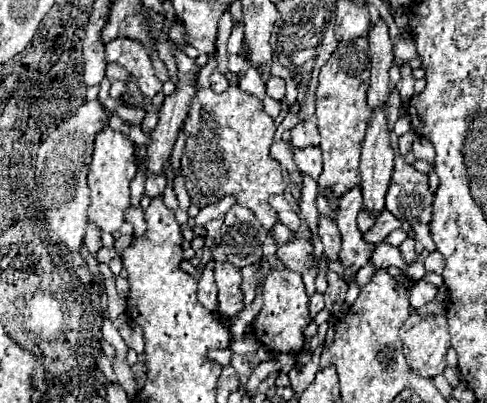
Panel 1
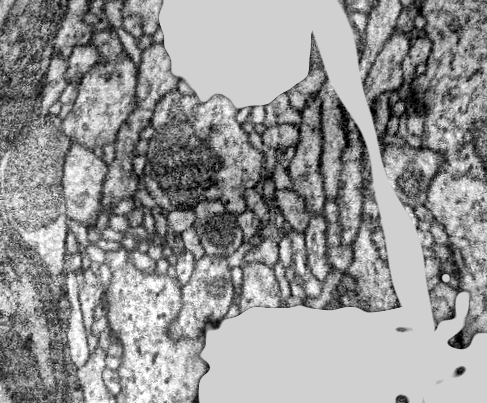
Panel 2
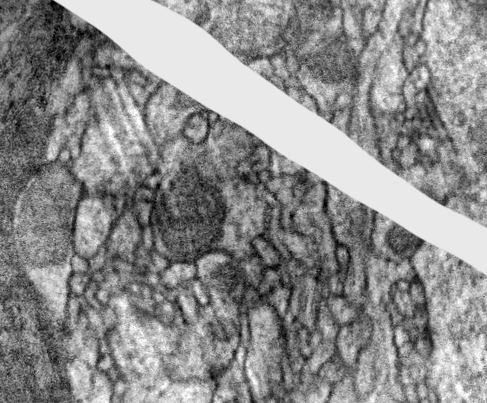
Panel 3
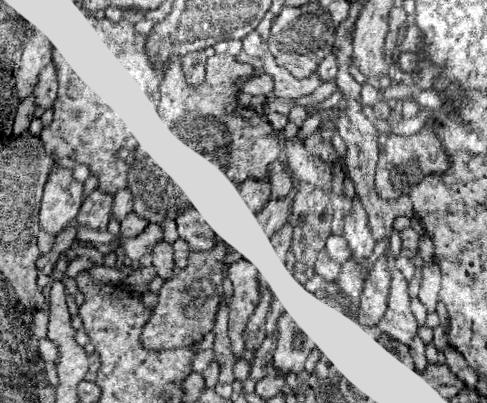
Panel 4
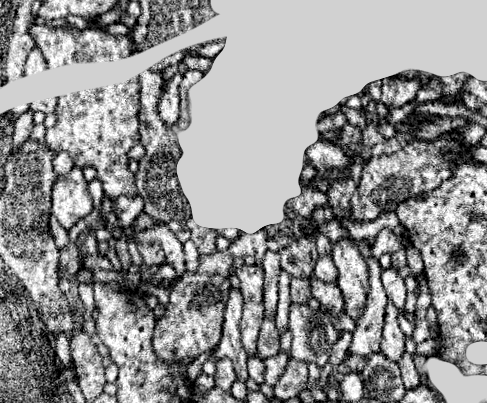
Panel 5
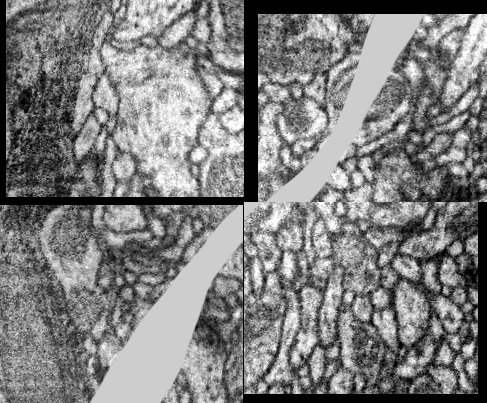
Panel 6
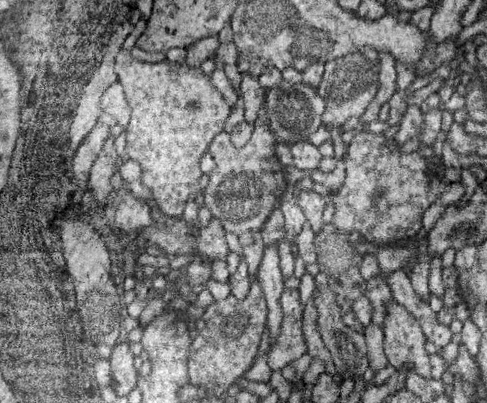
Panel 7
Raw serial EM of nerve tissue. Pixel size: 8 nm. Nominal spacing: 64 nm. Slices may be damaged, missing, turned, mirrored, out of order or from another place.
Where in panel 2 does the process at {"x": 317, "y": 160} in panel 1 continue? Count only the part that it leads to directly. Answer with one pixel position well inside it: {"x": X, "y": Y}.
{"x": 284, "y": 136}

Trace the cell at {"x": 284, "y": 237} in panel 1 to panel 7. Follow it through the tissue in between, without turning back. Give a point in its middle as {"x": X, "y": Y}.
{"x": 274, "y": 230}

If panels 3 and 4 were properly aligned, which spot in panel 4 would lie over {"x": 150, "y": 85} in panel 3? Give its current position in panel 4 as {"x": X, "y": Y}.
{"x": 149, "y": 21}

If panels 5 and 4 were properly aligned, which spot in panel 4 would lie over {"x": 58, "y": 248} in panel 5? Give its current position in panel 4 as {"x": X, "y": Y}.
{"x": 40, "y": 248}

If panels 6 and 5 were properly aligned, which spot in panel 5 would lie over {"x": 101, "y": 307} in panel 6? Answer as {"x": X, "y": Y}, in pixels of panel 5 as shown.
{"x": 68, "y": 310}

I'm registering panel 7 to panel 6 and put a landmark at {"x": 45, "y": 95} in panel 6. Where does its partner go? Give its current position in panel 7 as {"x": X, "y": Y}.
{"x": 52, "y": 94}

